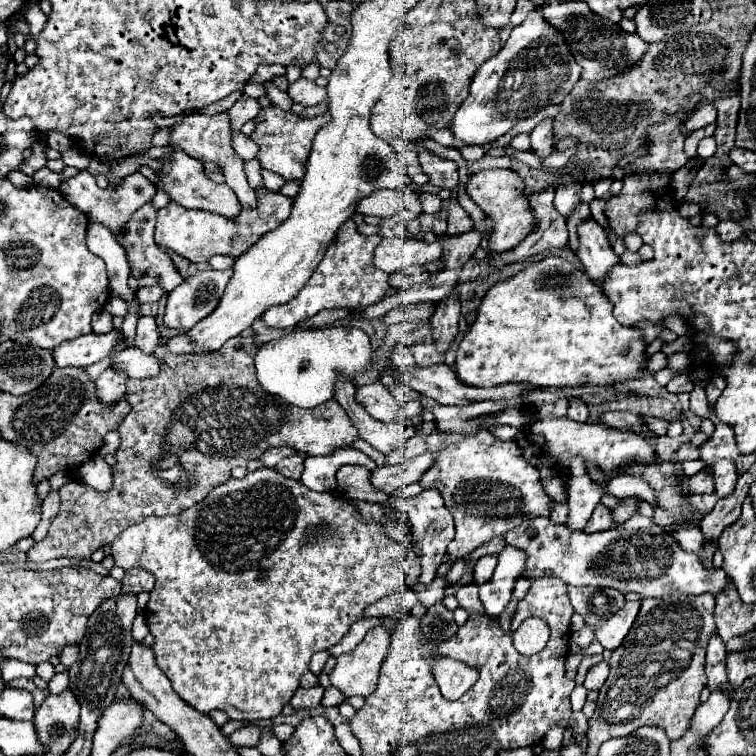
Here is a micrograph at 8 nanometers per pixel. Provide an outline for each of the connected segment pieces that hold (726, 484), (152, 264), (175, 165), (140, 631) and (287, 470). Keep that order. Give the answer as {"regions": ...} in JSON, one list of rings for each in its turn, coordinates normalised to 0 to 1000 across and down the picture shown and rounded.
{"regions":[[[[950,608],[939,616],[939,624],[944,630],[944,646],[947,646],[950,659],[963,656],[971,648],[971,640],[976,632],[971,611],[968,608]]],[[[190,270],[172,286],[172,291],[164,296],[164,304],[151,315],[156,323],[161,323],[161,328],[167,328],[167,341],[175,354],[175,365],[183,370],[183,378],[214,378],[217,384],[225,386],[241,373],[241,365],[233,360],[222,336],[214,333],[204,320],[204,296],[206,275],[201,270]]],[[[230,198],[214,209],[214,220],[206,225],[206,233],[209,233],[204,238],[206,251],[217,251],[228,267],[233,267],[243,275],[267,275],[267,278],[288,280],[288,283],[302,286],[302,288],[310,288],[317,280],[317,270],[315,270],[312,257],[299,243],[280,241],[270,230],[270,220],[238,198]]],[[[183,812],[177,820],[177,828],[175,828],[175,841],[177,841],[177,847],[190,847],[193,839],[196,839],[196,825],[190,820],[190,812]]],[[[386,601],[386,603],[381,603],[381,606],[376,606],[368,616],[365,616],[365,624],[370,624],[370,627],[376,627],[376,630],[381,630],[381,632],[389,632],[389,635],[397,635],[397,627],[399,627],[399,603],[394,603],[394,601]]]]}

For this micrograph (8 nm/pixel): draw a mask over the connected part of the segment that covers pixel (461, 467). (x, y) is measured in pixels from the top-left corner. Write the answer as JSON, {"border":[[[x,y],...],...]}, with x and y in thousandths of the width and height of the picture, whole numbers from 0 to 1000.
{"border":[[[632,569],[608,585],[577,598],[574,614],[558,627],[561,646],[582,648],[590,672],[603,690],[603,709],[593,720],[595,738],[611,738],[640,717],[667,709],[701,683],[725,683],[728,656],[714,640],[714,627],[688,601],[683,585],[656,582],[648,587],[648,571]]]}

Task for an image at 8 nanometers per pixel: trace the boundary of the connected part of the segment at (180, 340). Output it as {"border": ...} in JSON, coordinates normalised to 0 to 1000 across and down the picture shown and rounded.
{"border":[[[228,444],[220,458],[225,458],[225,466],[233,466],[233,468],[246,468],[251,466],[251,455],[246,455],[246,444]]]}

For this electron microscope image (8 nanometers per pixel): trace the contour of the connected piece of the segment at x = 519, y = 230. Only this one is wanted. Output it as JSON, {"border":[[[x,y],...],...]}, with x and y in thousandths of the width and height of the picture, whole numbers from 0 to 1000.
{"border":[[[646,222],[646,225],[635,225],[619,233],[616,257],[638,275],[638,280],[653,296],[648,317],[646,317],[651,333],[677,331],[680,325],[685,325],[685,320],[690,320],[701,310],[701,302],[706,302],[706,283],[701,280],[701,270],[690,259],[690,251],[693,251],[690,235],[677,225]]]}

